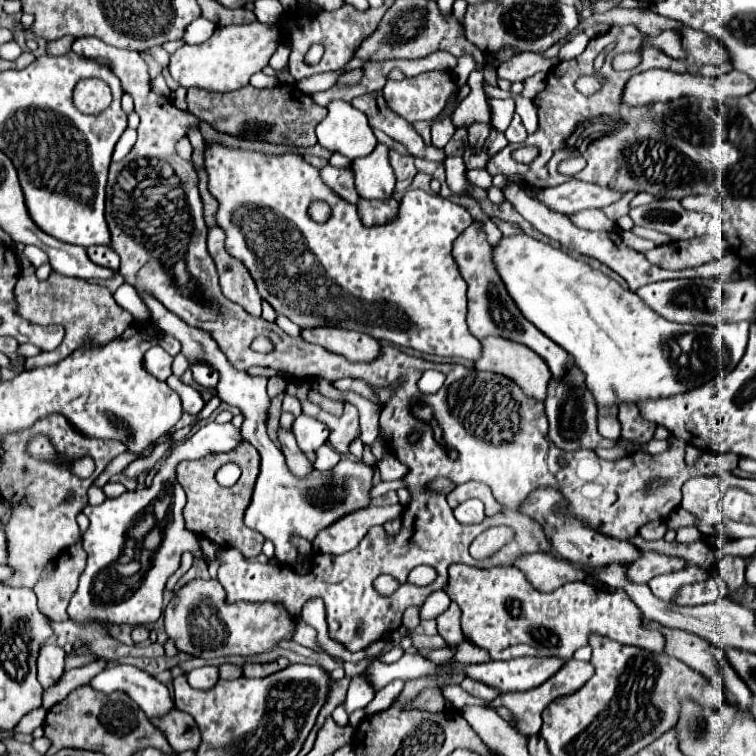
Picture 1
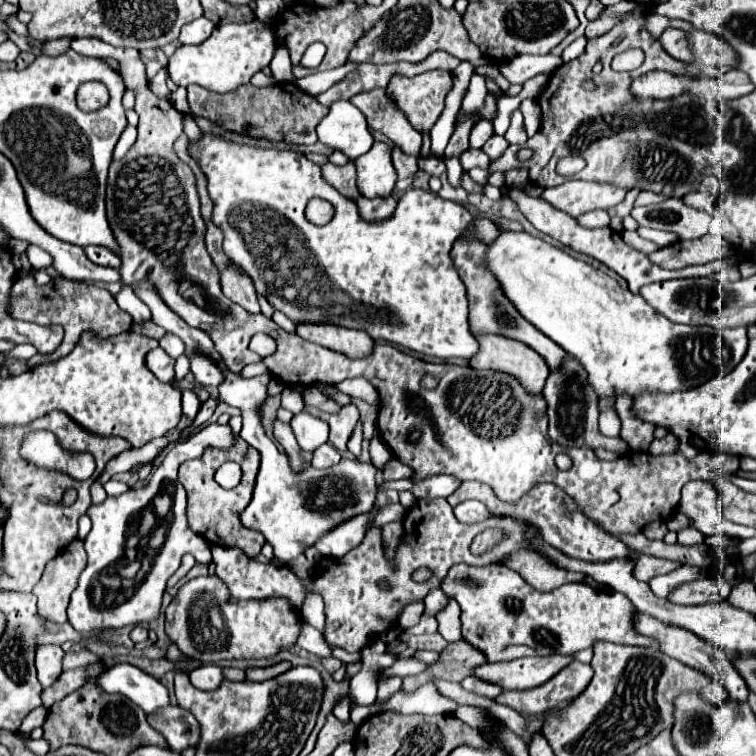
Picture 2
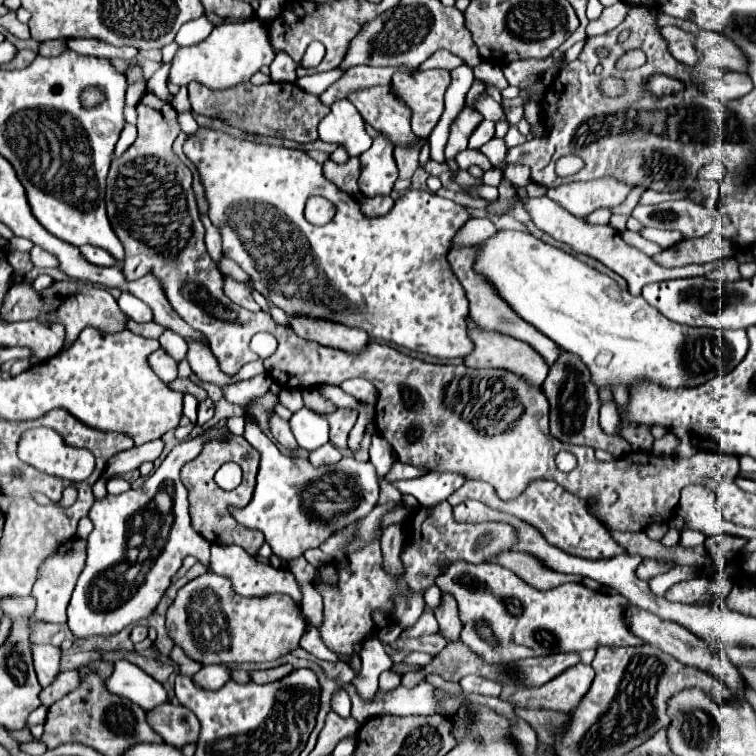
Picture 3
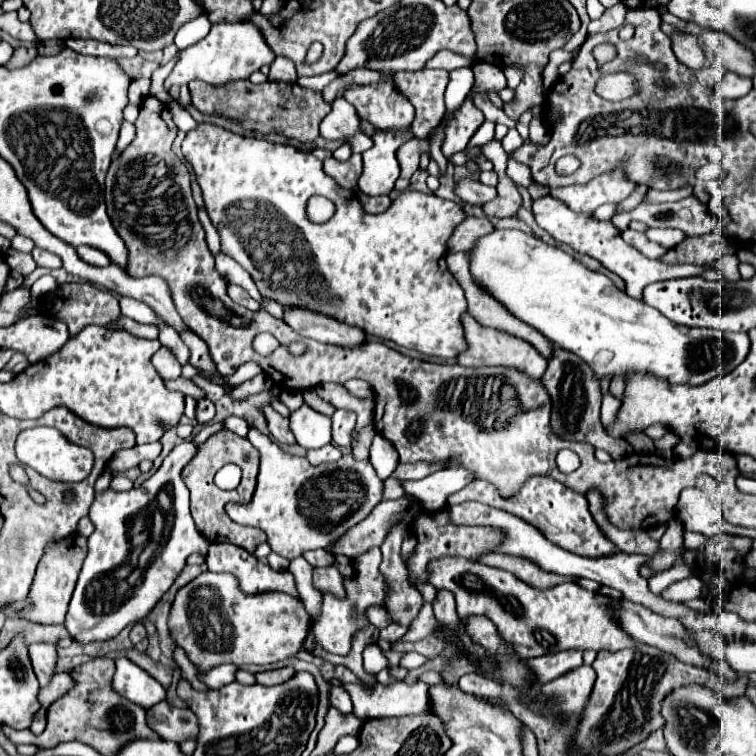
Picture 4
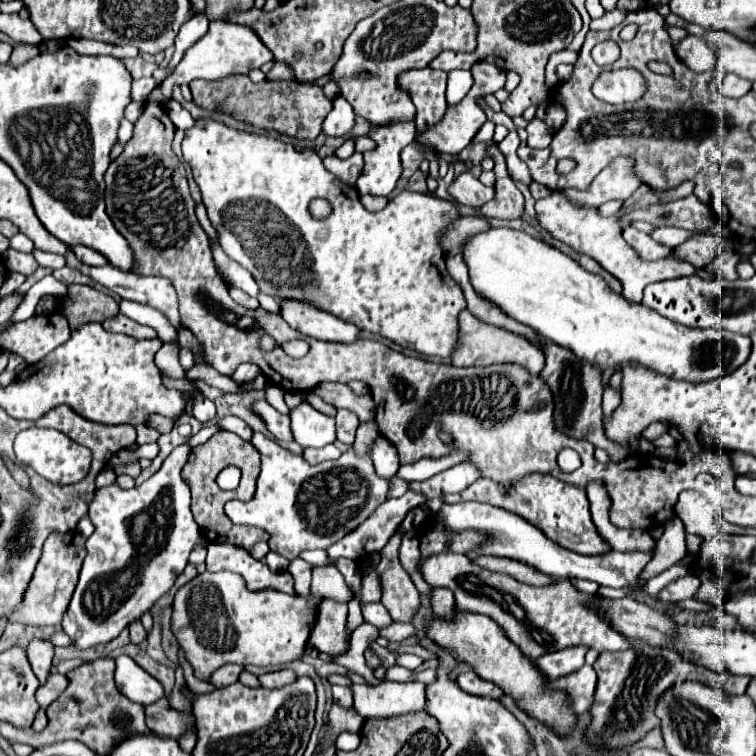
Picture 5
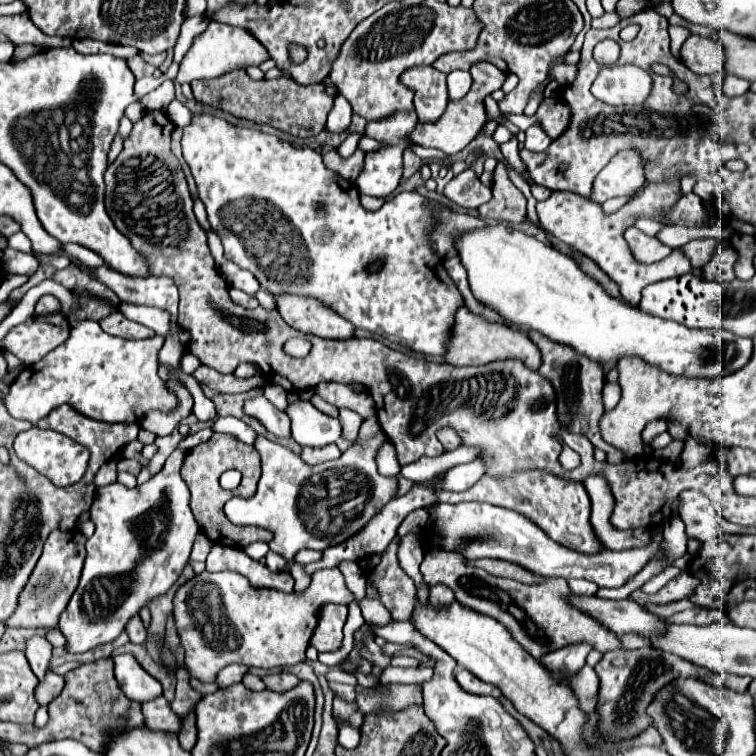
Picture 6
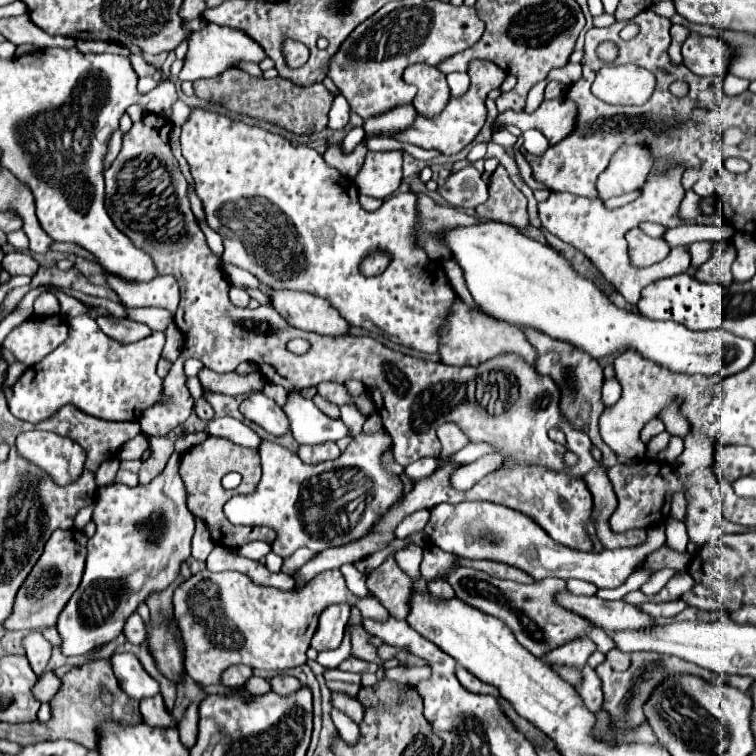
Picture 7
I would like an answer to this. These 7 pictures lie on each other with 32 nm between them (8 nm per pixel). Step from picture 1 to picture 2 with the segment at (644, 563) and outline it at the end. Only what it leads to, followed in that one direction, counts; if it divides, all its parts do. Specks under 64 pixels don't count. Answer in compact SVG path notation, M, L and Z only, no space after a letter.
M640 554L636 558L632 576L636 576L636 580L640 582L648 582L658 574L668 574L676 568L680 568L682 564L676 560L668 560L668 558L658 558L658 556L648 556L648 554Z

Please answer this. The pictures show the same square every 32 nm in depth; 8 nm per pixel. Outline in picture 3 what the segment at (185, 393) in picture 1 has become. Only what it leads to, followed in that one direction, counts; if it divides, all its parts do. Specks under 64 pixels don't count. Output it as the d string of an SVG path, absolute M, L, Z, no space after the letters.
M184 394L184 416L190 418L190 422L196 420L196 410L198 410L198 400L192 394Z

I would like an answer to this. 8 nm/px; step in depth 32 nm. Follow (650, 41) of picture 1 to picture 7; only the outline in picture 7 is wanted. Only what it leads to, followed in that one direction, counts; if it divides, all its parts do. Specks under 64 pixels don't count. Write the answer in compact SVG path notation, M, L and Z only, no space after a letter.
M690 34L682 44L684 64L698 76L724 76L728 70L730 52L720 38Z

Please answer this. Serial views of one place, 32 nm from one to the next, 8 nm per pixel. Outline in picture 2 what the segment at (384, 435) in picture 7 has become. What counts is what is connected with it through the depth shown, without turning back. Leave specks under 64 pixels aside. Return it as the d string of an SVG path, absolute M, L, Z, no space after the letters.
M142 282L142 284L134 284L132 288L138 294L138 298L152 310L152 322L162 326L166 332L178 336L186 346L186 350L184 350L186 354L200 352L200 354L208 356L210 360L214 360L214 364L222 370L224 382L218 386L220 400L230 406L240 408L242 418L244 418L240 438L244 438L250 446L254 446L262 456L254 496L252 496L248 508L240 514L240 520L246 528L252 528L252 530L258 530L264 534L266 542L270 542L274 548L274 556L282 564L292 564L292 560L296 560L300 556L304 546L312 546L320 534L324 534L324 532L332 530L334 526L338 526L340 522L344 522L356 514L368 512L372 508L374 498L376 498L376 482L374 482L376 468L372 464L342 458L336 466L332 466L328 470L316 470L316 468L308 466L304 474L292 472L288 468L288 458L284 456L284 452L280 452L276 448L276 444L266 436L262 418L260 418L260 410L268 398L266 386L270 382L270 376L264 374L264 376L244 378L242 374L232 372L224 364L224 360L216 352L216 348L212 346L212 340L208 338L208 334L184 324L184 320L180 320L180 316L176 316L168 306L162 304L160 296L156 296L156 290L150 284Z

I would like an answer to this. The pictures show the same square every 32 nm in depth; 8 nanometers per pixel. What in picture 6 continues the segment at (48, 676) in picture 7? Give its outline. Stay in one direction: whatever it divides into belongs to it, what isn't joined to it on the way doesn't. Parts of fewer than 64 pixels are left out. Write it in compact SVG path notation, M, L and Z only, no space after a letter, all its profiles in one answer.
M48 672L44 682L38 684L36 688L36 700L40 706L48 706L50 700L54 700L64 688L64 676L58 676L54 672Z

